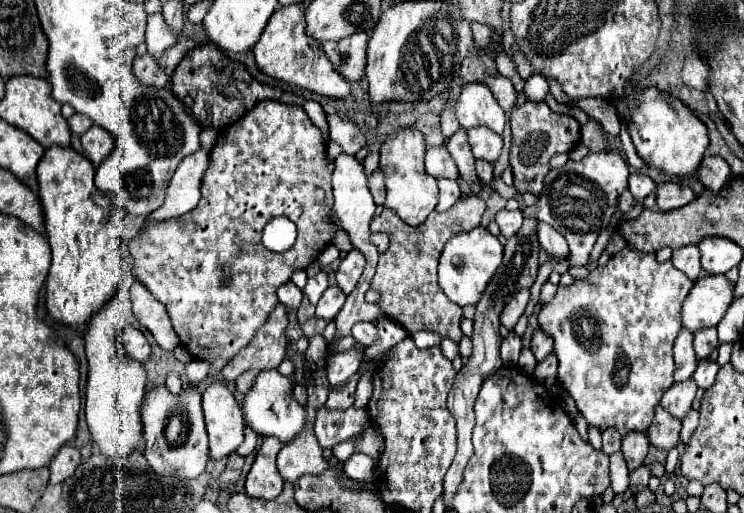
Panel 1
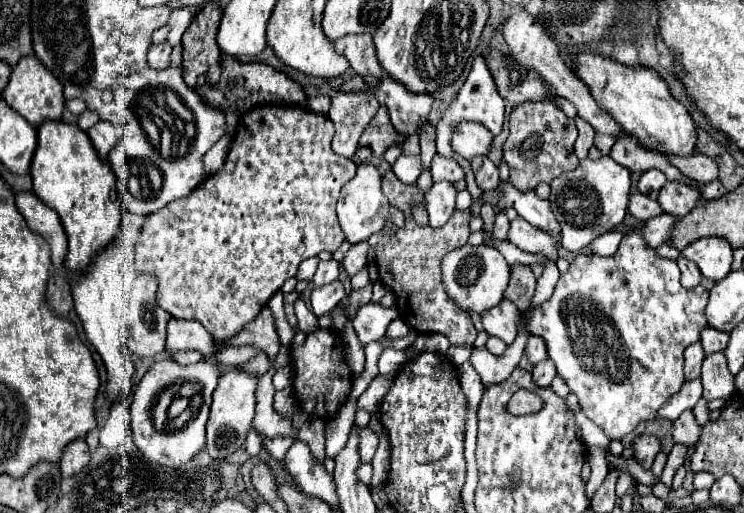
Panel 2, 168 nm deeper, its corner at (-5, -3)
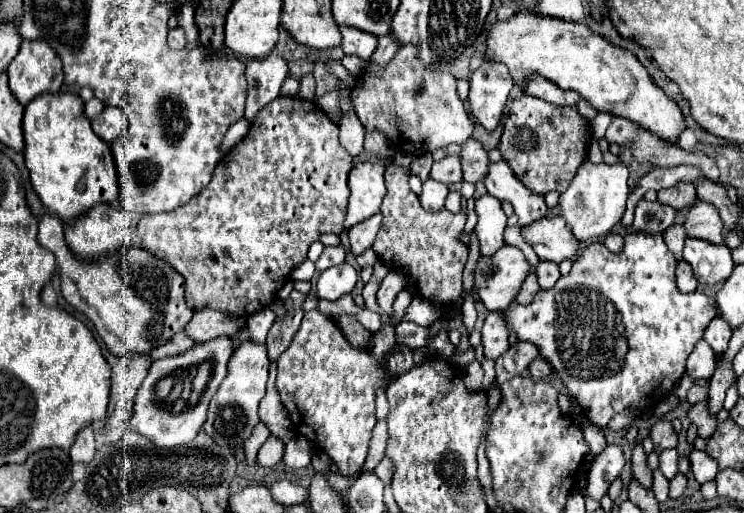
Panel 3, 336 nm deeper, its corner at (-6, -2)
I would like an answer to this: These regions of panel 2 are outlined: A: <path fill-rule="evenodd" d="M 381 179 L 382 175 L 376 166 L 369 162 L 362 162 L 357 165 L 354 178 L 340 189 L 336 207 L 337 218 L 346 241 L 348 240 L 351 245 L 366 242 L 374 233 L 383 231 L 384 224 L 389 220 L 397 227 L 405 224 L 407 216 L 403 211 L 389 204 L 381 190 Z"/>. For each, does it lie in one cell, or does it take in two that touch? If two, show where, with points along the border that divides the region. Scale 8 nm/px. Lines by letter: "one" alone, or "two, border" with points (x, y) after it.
A: one

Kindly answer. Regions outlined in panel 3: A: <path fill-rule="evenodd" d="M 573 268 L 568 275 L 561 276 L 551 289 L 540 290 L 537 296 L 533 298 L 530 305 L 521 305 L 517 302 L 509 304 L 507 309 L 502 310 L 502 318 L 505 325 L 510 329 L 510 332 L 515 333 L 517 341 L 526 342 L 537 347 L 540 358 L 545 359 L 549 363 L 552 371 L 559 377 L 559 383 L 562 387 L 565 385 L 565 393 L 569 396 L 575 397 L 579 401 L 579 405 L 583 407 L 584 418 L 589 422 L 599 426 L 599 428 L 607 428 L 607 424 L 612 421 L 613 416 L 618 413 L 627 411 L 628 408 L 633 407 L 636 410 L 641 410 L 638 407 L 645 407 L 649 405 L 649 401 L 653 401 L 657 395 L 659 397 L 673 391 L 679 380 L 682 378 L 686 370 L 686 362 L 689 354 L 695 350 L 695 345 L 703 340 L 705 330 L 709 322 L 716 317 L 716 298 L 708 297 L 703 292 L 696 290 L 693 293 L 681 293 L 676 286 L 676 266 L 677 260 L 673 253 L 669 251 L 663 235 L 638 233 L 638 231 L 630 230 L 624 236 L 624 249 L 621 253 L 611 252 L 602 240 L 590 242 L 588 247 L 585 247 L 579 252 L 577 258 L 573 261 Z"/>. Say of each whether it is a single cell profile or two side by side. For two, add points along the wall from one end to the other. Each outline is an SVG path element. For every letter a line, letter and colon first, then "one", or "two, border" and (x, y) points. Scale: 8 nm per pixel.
A: one

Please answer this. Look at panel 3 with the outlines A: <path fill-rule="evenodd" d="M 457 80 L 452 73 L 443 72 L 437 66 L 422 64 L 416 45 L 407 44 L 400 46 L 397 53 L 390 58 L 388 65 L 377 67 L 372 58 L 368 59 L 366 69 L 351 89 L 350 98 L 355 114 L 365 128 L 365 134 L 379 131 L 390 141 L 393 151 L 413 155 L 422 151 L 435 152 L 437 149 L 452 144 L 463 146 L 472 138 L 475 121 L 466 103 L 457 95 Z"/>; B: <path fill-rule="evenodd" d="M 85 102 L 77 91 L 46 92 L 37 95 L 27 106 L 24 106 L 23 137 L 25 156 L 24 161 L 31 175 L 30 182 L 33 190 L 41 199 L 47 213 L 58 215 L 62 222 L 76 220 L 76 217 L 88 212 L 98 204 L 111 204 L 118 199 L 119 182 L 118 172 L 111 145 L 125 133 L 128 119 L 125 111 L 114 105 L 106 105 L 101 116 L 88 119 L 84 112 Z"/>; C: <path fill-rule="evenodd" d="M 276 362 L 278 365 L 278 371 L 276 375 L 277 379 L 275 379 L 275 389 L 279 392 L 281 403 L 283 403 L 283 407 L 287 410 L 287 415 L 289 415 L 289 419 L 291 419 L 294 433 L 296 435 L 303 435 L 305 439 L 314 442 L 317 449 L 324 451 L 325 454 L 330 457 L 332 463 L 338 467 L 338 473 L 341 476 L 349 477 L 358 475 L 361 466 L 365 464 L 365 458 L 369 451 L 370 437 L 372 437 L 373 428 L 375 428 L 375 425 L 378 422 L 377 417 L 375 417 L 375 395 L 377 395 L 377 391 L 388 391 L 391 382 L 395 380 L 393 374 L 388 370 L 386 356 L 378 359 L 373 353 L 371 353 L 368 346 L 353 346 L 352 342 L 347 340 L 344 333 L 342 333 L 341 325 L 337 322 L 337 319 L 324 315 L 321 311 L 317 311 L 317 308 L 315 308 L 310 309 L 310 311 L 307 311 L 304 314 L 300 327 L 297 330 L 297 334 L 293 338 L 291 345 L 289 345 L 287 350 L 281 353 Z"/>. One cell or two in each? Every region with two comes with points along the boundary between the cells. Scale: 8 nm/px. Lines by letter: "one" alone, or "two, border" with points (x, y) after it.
A: one
B: two, border (91, 120), (92, 130), (110, 146)
C: one

